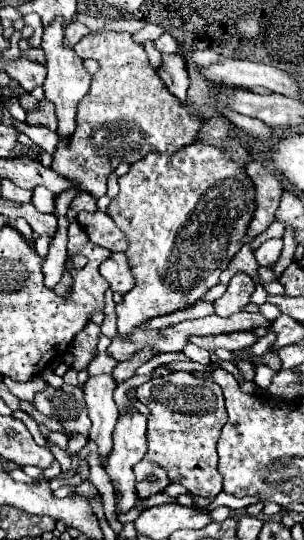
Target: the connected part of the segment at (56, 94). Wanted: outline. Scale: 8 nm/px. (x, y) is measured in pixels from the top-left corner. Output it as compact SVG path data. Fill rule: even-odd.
M56 19L50 27L44 29L44 37L42 37L42 49L46 51L46 69L48 69L48 77L42 89L46 99L54 103L54 109L56 109L56 119L58 119L56 133L62 141L68 141L76 127L76 105L88 93L92 75L86 71L84 61L74 53L74 49L62 45L62 39L64 39L64 25L62 25L62 19Z

